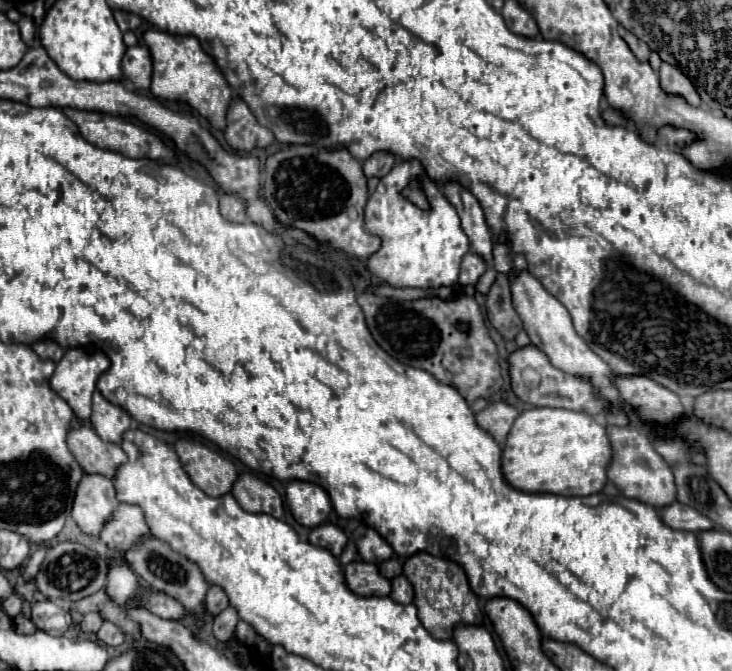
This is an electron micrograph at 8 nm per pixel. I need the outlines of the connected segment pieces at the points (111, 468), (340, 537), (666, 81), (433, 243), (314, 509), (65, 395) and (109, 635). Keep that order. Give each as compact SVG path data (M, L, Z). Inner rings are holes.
M82 421L80 429L68 433L68 447L88 475L104 475L114 479L118 467L128 461L124 449L102 441L94 433L90 421Z
M324 523L310 531L310 543L330 549L330 553L340 557L340 553L344 551L344 547L348 543L348 537L344 535L344 531L340 527L336 527L332 523Z
M662 63L662 67L660 67L660 87L668 95L684 97L694 107L700 105L700 97L698 97L694 85L690 83L690 79L686 75L682 75L678 69L674 69L672 65Z
M418 161L398 163L386 177L380 179L376 193L370 195L364 209L364 229L366 233L380 237L382 241L382 247L368 257L366 269L370 271L370 275L392 287L450 287L458 281L460 261L470 249L468 237L460 227L456 209L446 201L438 185L424 177L422 165ZM412 177L424 179L424 189L430 197L430 211L418 209L400 195L400 191L408 185Z
M290 481L286 487L286 501L294 519L306 527L326 521L332 511L328 493L320 485L308 481Z
M68 349L50 379L52 391L72 407L78 419L90 417L98 377L110 369L110 359L104 353L90 351L92 349Z
M104 621L104 625L98 631L98 639L106 645L120 645L124 641L124 633L118 625L114 625L110 621Z

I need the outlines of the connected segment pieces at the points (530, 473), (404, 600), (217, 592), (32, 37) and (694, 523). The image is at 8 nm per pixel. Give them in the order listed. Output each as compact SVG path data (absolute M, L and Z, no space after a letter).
M534 407L522 411L514 421L502 453L502 471L506 481L510 481L514 489L522 489L526 493L558 493L558 495L588 497L604 489L608 481L610 461L612 461L612 447L610 447L608 431L592 415L570 409Z
M404 575L394 577L394 579L392 579L392 585L394 585L394 589L392 589L390 597L392 597L394 601L400 601L402 605L408 605L408 603L414 601L414 587L410 585L410 581L408 581Z
M210 585L208 595L206 595L206 609L208 609L208 613L210 613L210 615L218 615L218 613L224 611L228 605L230 605L230 603L228 603L228 597L226 597L224 589L218 587L218 585Z
M22 17L20 21L18 21L18 27L20 27L20 35L28 45L34 45L34 41L36 41L36 25L34 25L34 21L30 19L30 17Z
M674 501L674 505L668 505L660 513L662 513L662 521L666 521L666 525L670 525L672 529L700 533L700 531L710 531L716 527L706 515L702 515L696 509L690 509L688 505L682 505L678 501Z

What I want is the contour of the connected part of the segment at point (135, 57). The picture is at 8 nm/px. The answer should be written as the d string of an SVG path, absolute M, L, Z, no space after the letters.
M146 45L128 47L126 57L122 59L122 71L136 89L148 89L152 81L152 57Z

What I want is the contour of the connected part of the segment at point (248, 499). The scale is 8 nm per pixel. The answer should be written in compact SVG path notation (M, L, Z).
M242 473L232 487L232 493L248 513L266 513L276 519L284 517L284 505L278 491L256 475Z

